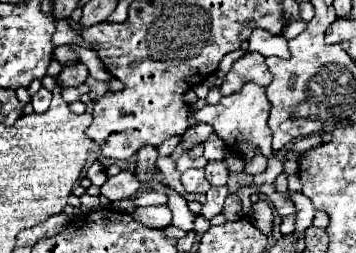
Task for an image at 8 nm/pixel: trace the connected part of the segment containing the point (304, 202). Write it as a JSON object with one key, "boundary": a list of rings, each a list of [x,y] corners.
{"boundary":[[[291,191],[289,194],[292,202],[295,204],[295,208],[297,208],[297,212],[295,212],[295,226],[297,226],[297,232],[305,232],[305,230],[311,226],[311,222],[313,222],[315,208],[313,208],[311,200],[309,200],[305,194]]]}

